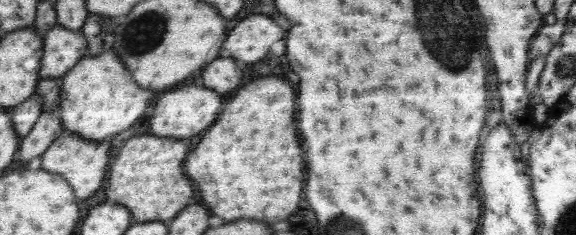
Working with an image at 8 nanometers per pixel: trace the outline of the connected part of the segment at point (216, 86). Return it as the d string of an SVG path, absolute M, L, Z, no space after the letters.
M215 59L203 71L203 85L215 93L227 93L239 87L243 77L241 67L231 59Z

